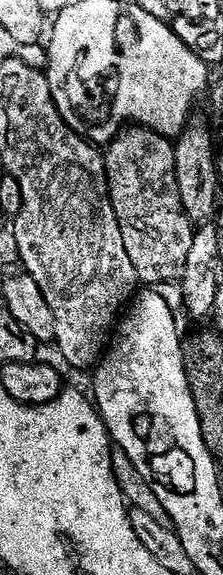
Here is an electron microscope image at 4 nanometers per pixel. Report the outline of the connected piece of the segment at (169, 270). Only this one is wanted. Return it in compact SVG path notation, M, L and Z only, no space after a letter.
M128 125L107 144L103 156L108 192L137 280L144 285L183 280L186 261L190 257L194 224L185 213L182 197L178 193L173 140L148 127Z

